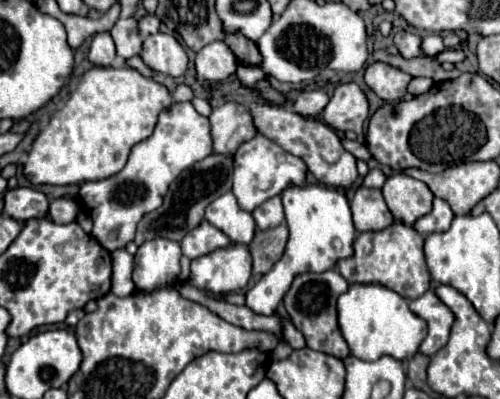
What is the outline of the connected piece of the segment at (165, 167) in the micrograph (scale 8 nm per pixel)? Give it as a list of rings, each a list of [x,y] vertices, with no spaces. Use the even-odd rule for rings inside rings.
[[[174,102],[168,110],[160,112],[154,134],[132,148],[126,166],[104,180],[80,184],[80,204],[92,216],[92,236],[106,248],[118,250],[134,240],[134,232],[144,214],[162,206],[172,180],[194,162],[212,154],[212,136],[208,118],[200,116],[192,102]]]

